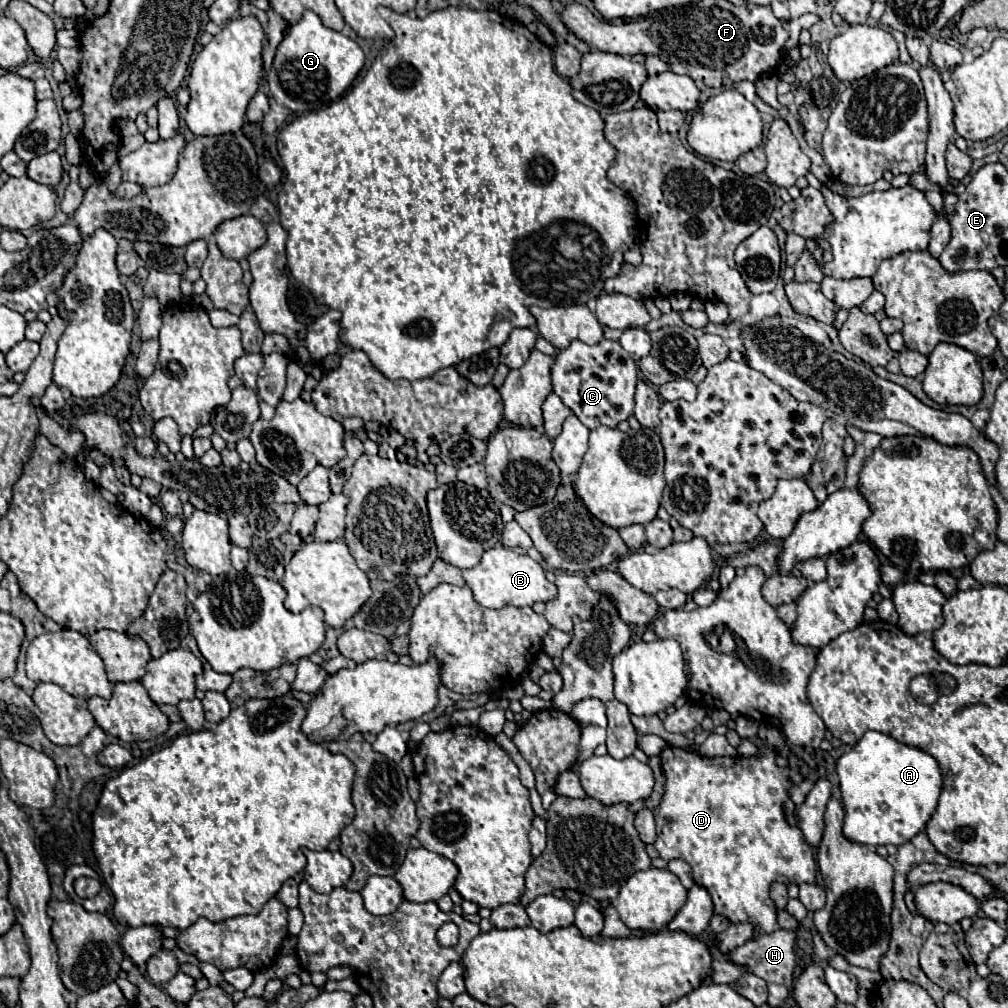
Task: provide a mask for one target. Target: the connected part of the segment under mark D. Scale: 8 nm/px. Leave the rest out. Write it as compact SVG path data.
M667 746L661 752L661 766L663 766L663 772L665 772L665 778L667 778L667 782L665 782L665 796L661 800L661 806L653 810L653 814L659 820L659 824L663 820L663 830L659 826L659 836L655 840L655 848L661 854L661 858L663 860L679 858L679 860L685 860L687 864L691 864L693 880L709 890L709 894L713 898L713 904L715 904L715 914L727 916L729 922L753 922L757 926L755 936L759 936L763 932L775 932L779 928L779 924L777 924L775 910L773 910L773 900L769 898L771 882L783 882L783 884L789 884L789 882L795 882L795 884L809 882L809 884L815 884L815 880L817 880L817 862L813 858L813 848L803 840L803 832L799 828L791 828L787 824L785 814L783 814L783 804L789 798L789 784L787 784L787 780L791 778L797 784L797 782L803 780L803 776L797 770L779 768L775 764L775 750L771 750L771 748L763 748L763 756L759 756L759 758L743 758L743 756L741 758L727 758L727 756L723 756L723 758L707 758L707 756L699 756L699 754L687 752L683 748Z

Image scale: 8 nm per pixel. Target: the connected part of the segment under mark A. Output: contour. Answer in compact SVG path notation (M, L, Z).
M875 730L865 732L855 748L839 758L837 774L845 808L843 834L867 846L899 846L923 832L943 786L941 768L931 754Z

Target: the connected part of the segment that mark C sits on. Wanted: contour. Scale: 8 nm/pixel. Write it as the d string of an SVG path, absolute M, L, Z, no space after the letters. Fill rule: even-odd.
M603 338L601 342L589 346L581 340L573 340L569 348L557 354L551 368L551 378L553 392L589 430L601 424L615 428L621 420L627 420L633 414L637 368L627 352L623 352L619 342Z

